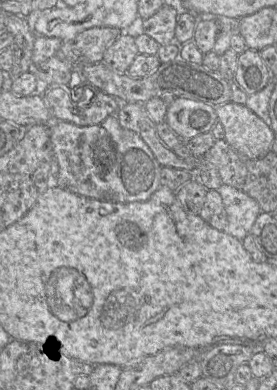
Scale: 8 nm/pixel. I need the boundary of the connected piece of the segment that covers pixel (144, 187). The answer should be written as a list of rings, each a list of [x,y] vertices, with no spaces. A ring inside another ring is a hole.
[[[115,114],[109,115],[99,124],[88,126],[78,126],[63,120],[51,120],[47,124],[49,124],[54,158],[59,164],[58,187],[99,201],[130,203],[148,200],[161,186],[162,166],[140,135],[123,128]]]

